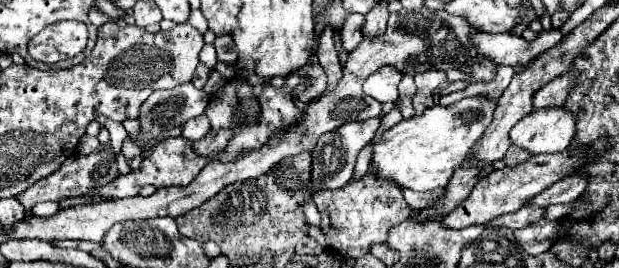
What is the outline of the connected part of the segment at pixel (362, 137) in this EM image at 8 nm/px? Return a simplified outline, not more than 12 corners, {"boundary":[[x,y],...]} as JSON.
{"boundary":[[381,117],[323,133],[313,149],[311,197],[351,181]]}

